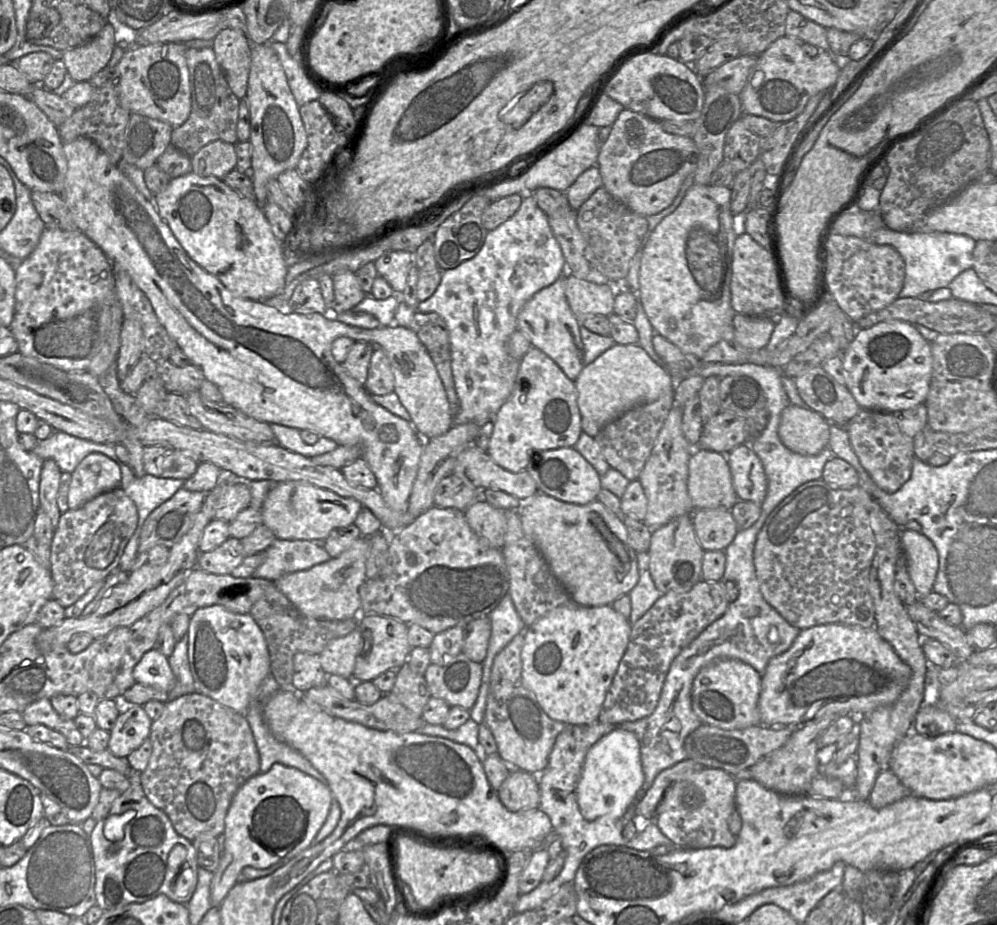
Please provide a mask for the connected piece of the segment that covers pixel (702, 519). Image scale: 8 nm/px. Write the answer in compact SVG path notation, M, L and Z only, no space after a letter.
M731 509L694 510L692 523L696 538L704 551L725 551L738 532Z

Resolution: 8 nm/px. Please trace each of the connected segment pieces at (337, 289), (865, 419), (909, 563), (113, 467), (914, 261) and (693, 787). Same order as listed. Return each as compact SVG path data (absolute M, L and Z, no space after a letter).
M346 271L331 277L334 289L334 300L331 309L337 314L351 311L364 298L355 273Z
M862 410L848 423L849 440L861 465L886 493L895 493L910 478L914 459L913 438L902 433L892 413Z
M911 530L901 532L902 553L910 579L922 598L933 590L938 570L938 553L933 543L922 533Z
M93 452L71 473L68 507L78 509L99 494L120 487L121 470L108 456Z
M887 227L872 232L870 241L893 247L905 263L905 278L899 298L918 298L928 291L949 287L962 272L973 268L976 241L968 236L941 232L897 232Z
M702 768L687 778L669 787L657 807L654 823L677 848L703 849L712 847L730 848L736 842L728 828L731 813L735 810L736 781L727 772L714 768Z

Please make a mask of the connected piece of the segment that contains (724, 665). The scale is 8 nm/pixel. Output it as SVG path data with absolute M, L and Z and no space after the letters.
M719 659L703 667L692 685L691 700L703 724L724 730L743 729L760 724L758 709L761 675L749 664L735 659Z

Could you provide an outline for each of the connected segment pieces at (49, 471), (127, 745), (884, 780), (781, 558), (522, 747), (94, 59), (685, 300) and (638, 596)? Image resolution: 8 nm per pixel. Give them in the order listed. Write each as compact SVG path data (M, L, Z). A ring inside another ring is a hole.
M53 459L43 461L39 484L40 508L49 516L54 530L62 514L57 503L61 474L62 471Z
M123 705L109 732L107 750L119 758L127 758L149 738L152 720L143 706Z
M888 768L878 775L868 802L873 808L880 809L911 794L911 791Z
M821 479L813 480L794 490L766 519L757 535L753 555L760 591L766 602L791 625L800 630L824 624L857 625L863 628L875 626L873 598L869 592L870 570L876 552L875 536L869 520L869 513L873 507L873 501L876 500L860 485L851 489L834 489Z
M524 632L516 635L494 659L485 711L485 723L491 730L498 747L500 758L512 768L539 775L548 765L549 756L557 736L565 724L551 719L541 708L535 695L529 691L522 680L521 651L524 645Z
M106 23L92 39L63 52L66 70L75 82L89 81L106 67L116 45L114 30L112 23Z
M693 184L685 194L680 205L674 212L666 216L653 230L647 244L642 253L640 273L639 273L639 291L638 300L641 303L645 314L654 330L657 333L675 345L685 356L694 356L700 359L704 353L717 342L732 327L735 311L731 306L731 261L733 254L733 246L738 236L739 220L734 217L730 210L731 189L730 187L717 187L709 185Z
M647 552L636 553L639 569L639 580L637 585L630 591L631 615L629 622L635 624L663 595L656 587L650 573L650 556Z

